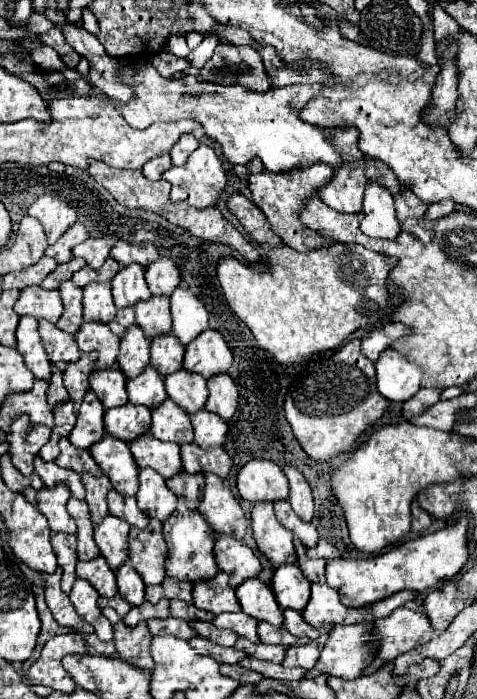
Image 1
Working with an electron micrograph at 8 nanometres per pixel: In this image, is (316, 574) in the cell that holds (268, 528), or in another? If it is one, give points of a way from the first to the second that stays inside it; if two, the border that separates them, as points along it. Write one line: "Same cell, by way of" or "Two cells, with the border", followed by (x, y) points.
Two cells, with the border (293, 537), (294, 548), (297, 554), (297, 563)

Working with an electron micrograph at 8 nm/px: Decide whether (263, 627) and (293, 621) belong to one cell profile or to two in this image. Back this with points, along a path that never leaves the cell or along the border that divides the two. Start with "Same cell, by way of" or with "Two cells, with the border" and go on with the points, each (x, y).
Two cells, with the border (284, 625), (286, 627), (286, 630), (288, 630), (288, 632), (290, 632), (292, 636), (308, 637), (309, 639), (311, 639)

